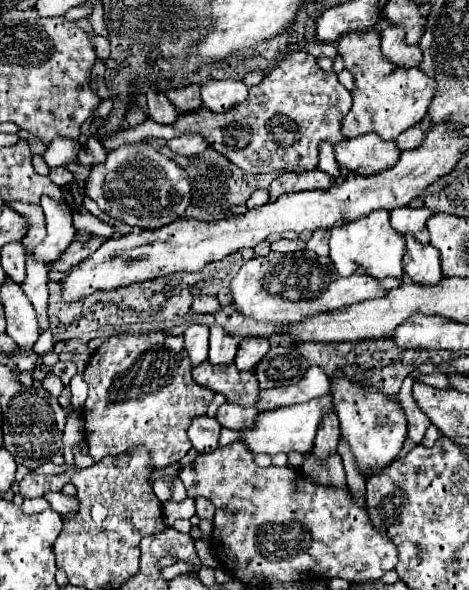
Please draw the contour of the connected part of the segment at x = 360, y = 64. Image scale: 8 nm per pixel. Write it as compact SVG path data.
M361 30L343 34L337 52L345 60L345 68L353 74L355 88L351 90L353 106L343 118L343 136L355 138L367 132L379 134L383 140L395 140L409 126L415 126L427 114L431 98L435 96L435 80L419 72L417 66L403 70L387 62L381 52L381 34L377 30Z

